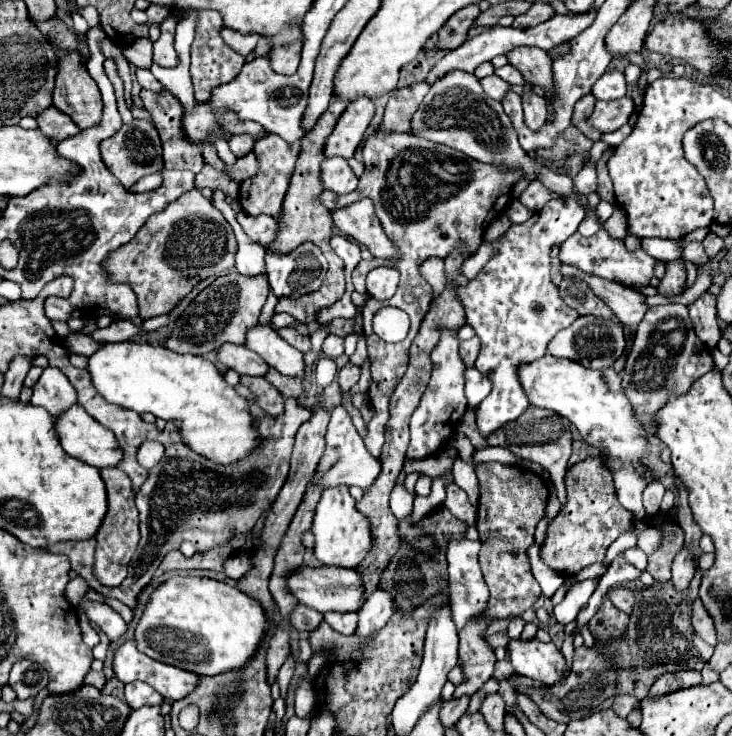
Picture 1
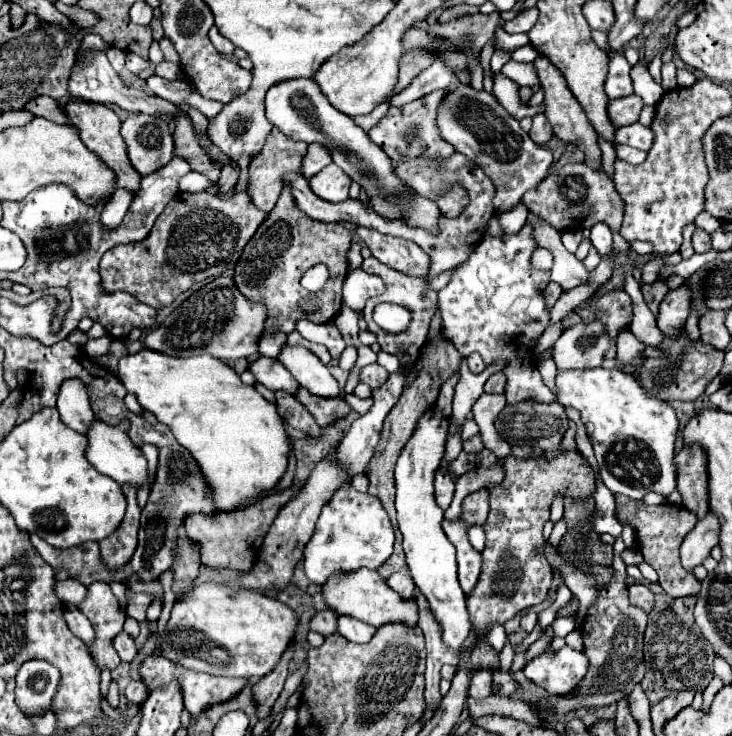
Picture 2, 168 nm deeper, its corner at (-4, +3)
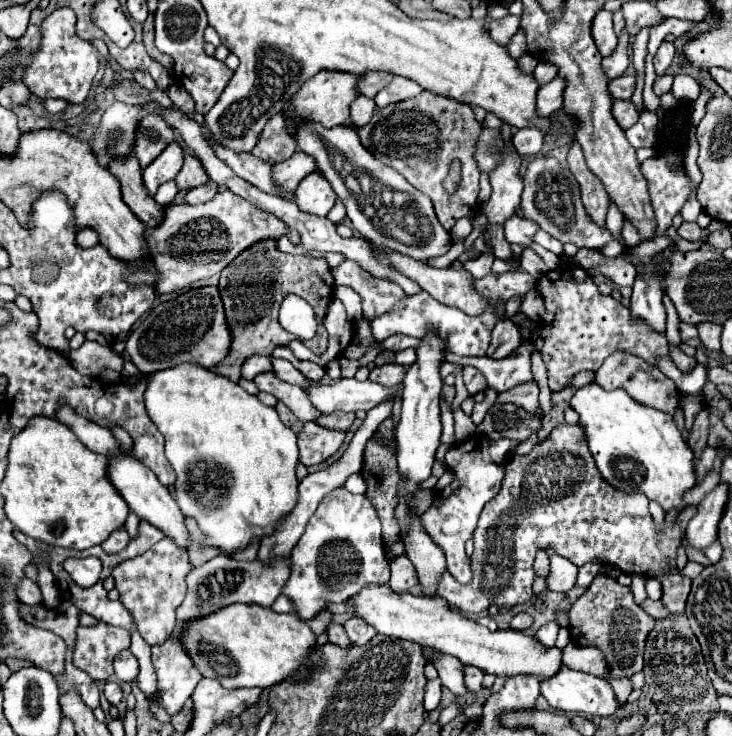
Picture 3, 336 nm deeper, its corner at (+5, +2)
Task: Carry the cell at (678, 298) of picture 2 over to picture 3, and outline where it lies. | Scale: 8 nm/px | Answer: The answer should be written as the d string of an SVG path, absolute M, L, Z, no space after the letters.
M670 346L670 356L674 358L674 364L686 374L686 372L692 372L694 368L696 368L696 358L690 358L690 356L686 356L684 352L680 352L676 346Z

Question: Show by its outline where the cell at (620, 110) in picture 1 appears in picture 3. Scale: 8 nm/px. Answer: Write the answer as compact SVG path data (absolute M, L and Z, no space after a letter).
M614 100L612 114L614 114L616 122L620 124L620 128L624 128L624 130L634 126L638 122L638 118L640 118L636 106L630 100Z

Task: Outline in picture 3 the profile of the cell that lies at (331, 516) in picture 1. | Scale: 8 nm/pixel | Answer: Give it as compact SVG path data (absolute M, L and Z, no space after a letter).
M344 486L326 494L318 504L318 510L312 514L306 532L298 540L290 556L290 578L282 588L282 594L288 596L294 604L294 612L302 620L316 618L328 604L344 604L354 598L362 588L370 584L386 584L390 580L390 564L386 564L386 552L380 532L380 520L366 496L350 494Z

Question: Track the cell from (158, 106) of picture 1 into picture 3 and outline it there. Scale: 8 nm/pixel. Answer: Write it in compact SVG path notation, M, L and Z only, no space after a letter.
M186 152L184 168L178 172L174 182L176 182L178 190L190 190L190 188L196 188L196 186L202 186L208 182L208 176L206 176L202 162L192 152Z

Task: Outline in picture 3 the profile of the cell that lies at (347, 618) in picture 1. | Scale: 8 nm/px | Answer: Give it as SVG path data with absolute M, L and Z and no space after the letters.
M362 618L348 620L344 624L344 628L346 628L346 634L348 634L348 638L352 640L354 646L362 646L362 644L370 642L376 636L376 630L368 622L364 622Z

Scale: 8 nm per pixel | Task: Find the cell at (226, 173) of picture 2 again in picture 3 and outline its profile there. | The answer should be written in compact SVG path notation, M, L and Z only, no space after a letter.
M210 180L210 182L206 182L206 184L202 184L202 186L194 188L194 190L190 190L184 196L184 202L186 204L204 204L204 202L212 200L216 196L216 192L218 192L218 186Z

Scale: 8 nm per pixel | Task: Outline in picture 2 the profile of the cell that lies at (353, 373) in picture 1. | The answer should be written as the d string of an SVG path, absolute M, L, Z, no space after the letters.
M371 363L371 365L365 365L359 373L359 383L367 383L371 389L383 385L383 379L387 379L387 371L383 367L379 367L377 363Z

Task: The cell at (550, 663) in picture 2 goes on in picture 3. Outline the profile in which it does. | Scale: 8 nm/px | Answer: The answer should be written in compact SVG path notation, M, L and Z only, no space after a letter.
M566 666L560 668L558 676L552 676L550 680L544 680L540 684L540 692L552 708L564 710L564 712L576 712L576 714L608 718L608 716L616 714L616 710L620 708L620 704L616 700L616 694L614 694L614 690L610 688L610 684L606 680L596 678L596 676L586 676L584 672L574 672Z

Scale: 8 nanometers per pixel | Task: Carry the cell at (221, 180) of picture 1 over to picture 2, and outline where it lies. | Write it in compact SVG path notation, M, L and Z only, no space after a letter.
M191 171L187 177L181 179L181 191L191 191L191 193L201 193L201 191L207 191L207 187L211 187L213 183L201 175L201 173L195 173Z

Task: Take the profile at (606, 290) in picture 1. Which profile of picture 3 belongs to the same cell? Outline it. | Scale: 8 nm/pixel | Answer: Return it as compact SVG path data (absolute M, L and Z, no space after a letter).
M512 216L504 222L504 238L512 244L522 244L522 246L530 246L532 244L532 236L538 230L538 226L530 220Z

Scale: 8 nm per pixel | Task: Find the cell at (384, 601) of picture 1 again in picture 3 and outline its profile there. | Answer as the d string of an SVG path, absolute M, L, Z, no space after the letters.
M406 554L394 558L390 562L392 576L390 576L390 588L394 592L406 592L418 584L418 574L414 570L414 564L408 560Z

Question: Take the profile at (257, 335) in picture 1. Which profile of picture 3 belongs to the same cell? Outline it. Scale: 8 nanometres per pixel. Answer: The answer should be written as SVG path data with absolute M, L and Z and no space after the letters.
M342 378L330 386L310 380L308 396L310 396L312 404L322 414L332 414L336 410L342 410L342 412L364 410L364 412L368 412L386 400L394 402L398 396L398 388L396 386L386 388L372 380L358 382L356 378Z

